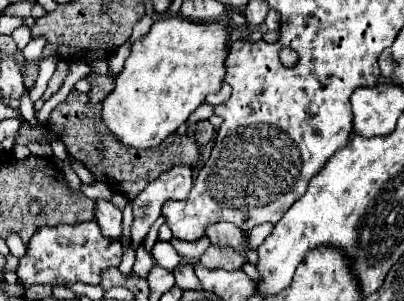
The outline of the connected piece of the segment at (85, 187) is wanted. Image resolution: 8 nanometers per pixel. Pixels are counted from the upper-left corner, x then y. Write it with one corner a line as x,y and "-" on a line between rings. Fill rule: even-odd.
95,182
93,184
82,183
81,191
90,199
111,200
113,196
112,189
105,182

